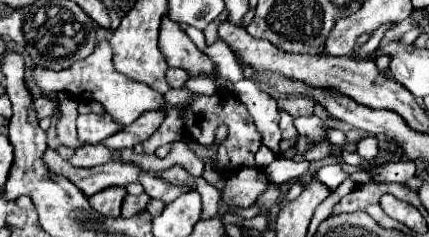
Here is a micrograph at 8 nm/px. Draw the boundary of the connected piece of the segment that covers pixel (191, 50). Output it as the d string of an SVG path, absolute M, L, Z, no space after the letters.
M168 16L162 18L158 46L160 46L168 66L182 68L190 76L210 76L210 78L214 78L214 84L220 92L232 92L232 82L218 74L212 58L206 56L204 52L200 52L194 46L194 42L186 36L186 32L178 24L174 24Z

